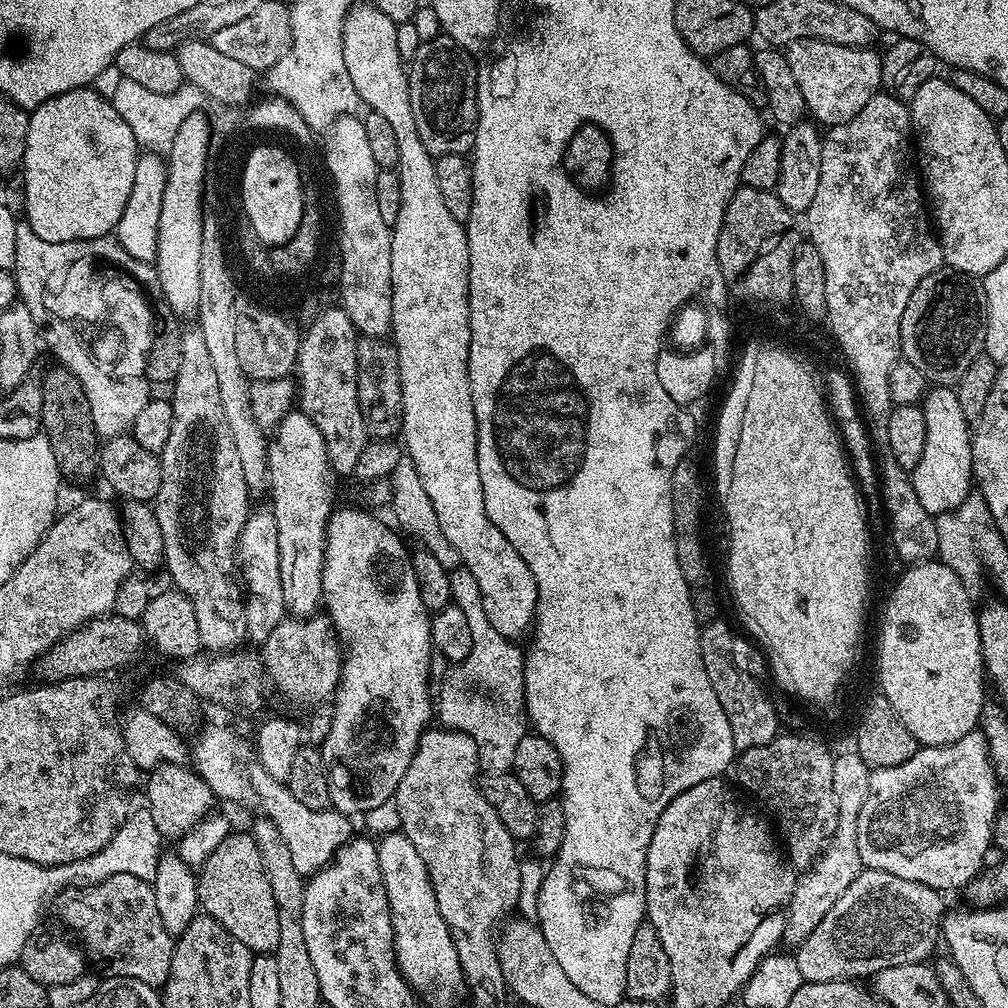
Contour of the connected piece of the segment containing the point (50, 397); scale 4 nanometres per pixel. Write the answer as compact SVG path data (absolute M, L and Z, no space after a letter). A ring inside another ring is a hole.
M55 366L42 376L40 385L42 390L42 418L40 427L50 446L53 447L54 458L60 468L60 475L65 481L88 480L98 472L98 433L95 430L94 420L91 418L90 404L87 401L86 391L67 368Z

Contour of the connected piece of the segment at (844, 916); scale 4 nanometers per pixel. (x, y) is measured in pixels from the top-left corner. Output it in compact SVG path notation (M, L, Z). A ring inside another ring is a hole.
M864 868L846 886L846 894L830 906L830 914L814 926L810 938L806 938L795 949L798 970L805 982L830 982L831 980L859 981L860 976L875 977L877 972L890 966L906 966L918 964L929 959L928 955L942 940L942 925L946 915L944 900L939 891L922 882L910 882L906 878L898 878L894 874L886 874L882 870Z

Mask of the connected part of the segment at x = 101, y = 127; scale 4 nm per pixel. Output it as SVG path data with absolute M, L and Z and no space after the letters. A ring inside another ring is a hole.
M95 87L75 88L69 92L58 94L46 102L42 102L37 108L31 109L28 117L28 133L26 134L26 154L22 165L22 175L26 182L26 210L24 216L26 223L42 238L42 242L74 242L75 240L93 240L99 236L109 235L116 228L119 219L122 218L122 210L126 207L126 200L130 197L130 188L134 183L134 170L138 157L138 145L134 138L134 130L122 122L118 110L106 97L96 93Z

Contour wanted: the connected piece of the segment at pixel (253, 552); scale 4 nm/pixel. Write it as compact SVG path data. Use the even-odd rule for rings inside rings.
M253 511L242 534L236 542L238 568L242 573L242 583L246 589L246 626L248 640L263 642L286 619L286 609L282 598L282 578L278 570L278 522L271 511Z

